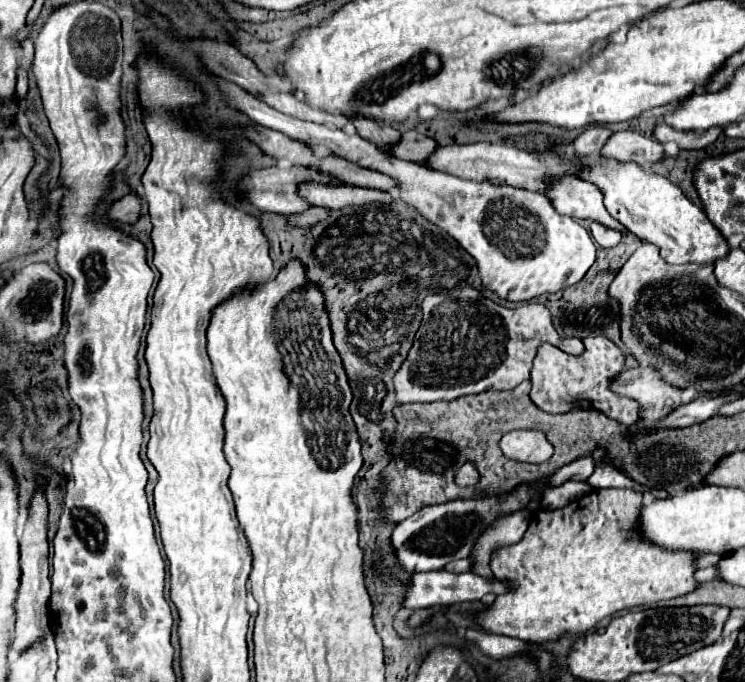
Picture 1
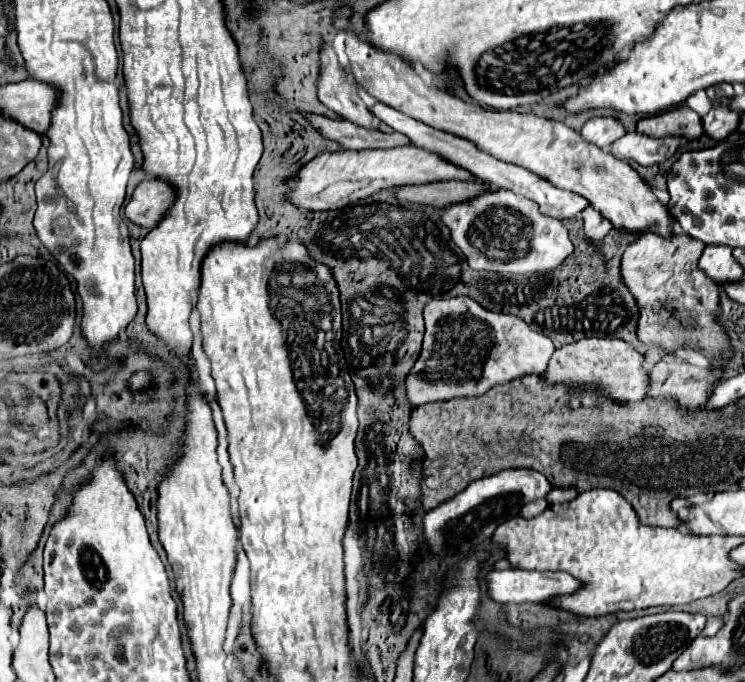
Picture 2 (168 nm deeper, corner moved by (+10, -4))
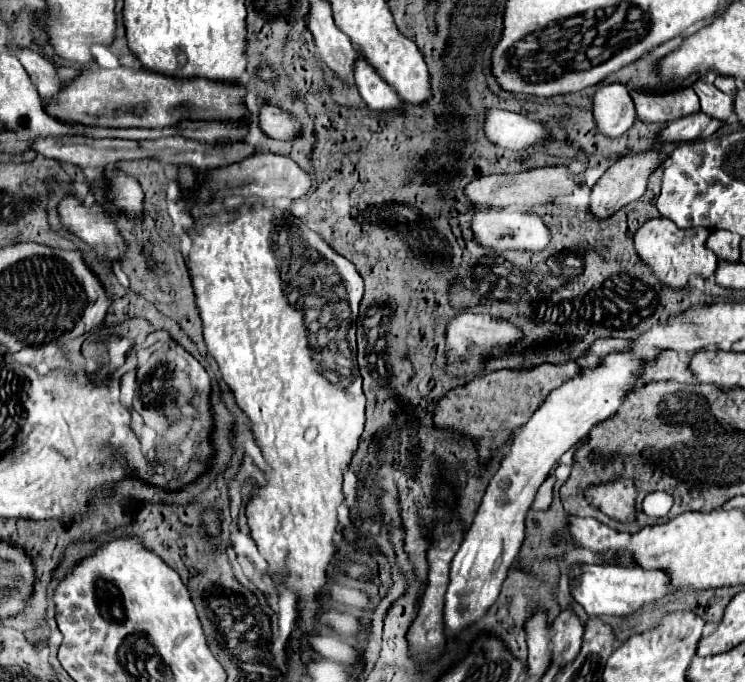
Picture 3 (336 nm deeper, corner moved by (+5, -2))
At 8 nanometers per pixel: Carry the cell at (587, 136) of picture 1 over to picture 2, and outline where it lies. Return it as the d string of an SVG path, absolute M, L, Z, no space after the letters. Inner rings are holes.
M590 118L580 130L584 142L590 142L598 148L608 148L614 140L618 140L624 134L624 126L614 118Z

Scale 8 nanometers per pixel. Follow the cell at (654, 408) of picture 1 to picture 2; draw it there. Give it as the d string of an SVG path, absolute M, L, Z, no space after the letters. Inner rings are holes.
M660 360L648 370L648 392L644 400L650 398L674 398L678 408L696 410L702 408L708 400L710 384L720 376L720 372L708 374L708 370L700 370L684 360L664 362Z

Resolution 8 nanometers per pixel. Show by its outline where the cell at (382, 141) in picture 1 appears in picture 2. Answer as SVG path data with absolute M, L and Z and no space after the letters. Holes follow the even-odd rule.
M326 44L322 52L328 54L330 62L320 70L320 84L318 84L318 100L342 116L344 120L358 124L362 128L378 130L376 116L366 108L362 98L358 96L358 86L350 80L344 66L338 62L334 50Z

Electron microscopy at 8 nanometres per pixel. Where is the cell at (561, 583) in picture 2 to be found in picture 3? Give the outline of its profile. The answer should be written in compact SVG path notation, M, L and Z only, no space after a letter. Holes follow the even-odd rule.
M589 566L579 586L573 588L573 596L585 608L589 616L631 616L647 604L653 604L673 592L669 574L665 570L643 570L643 568L621 568L621 566Z

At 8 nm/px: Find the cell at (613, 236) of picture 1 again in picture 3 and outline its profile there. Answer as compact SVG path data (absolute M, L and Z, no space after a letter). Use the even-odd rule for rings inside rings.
M647 150L647 152L637 152L637 154L629 154L619 158L601 178L599 182L593 186L591 190L591 210L593 214L597 214L597 218L607 218L609 214L617 212L619 208L623 208L629 202L635 202L639 196L643 196L645 188L647 188L647 180L649 176L665 164L669 156L665 152L659 150Z

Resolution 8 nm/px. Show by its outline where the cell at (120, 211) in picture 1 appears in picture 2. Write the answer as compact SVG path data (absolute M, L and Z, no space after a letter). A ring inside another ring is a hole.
M142 180L130 202L126 204L126 218L138 226L152 228L164 216L164 208L172 202L172 190L166 184L160 184L160 180Z

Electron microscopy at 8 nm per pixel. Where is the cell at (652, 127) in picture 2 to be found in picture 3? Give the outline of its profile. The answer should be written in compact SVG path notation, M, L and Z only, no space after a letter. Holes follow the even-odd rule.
M645 88L631 90L637 118L643 122L669 122L699 110L699 98L691 88L679 88L667 94L655 94Z

